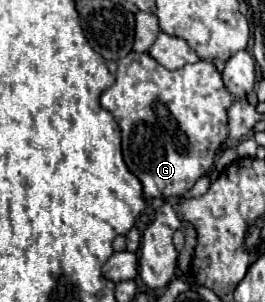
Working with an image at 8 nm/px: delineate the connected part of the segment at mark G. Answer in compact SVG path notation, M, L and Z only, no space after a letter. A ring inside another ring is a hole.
M130 52L128 56L118 60L116 82L110 86L100 104L108 110L122 130L122 152L128 170L142 182L144 196L150 198L170 198L184 196L198 178L210 172L216 150L228 138L228 116L226 110L232 104L234 96L224 88L222 74L208 60L200 60L196 64L188 64L180 70L166 70L158 64L150 54Z

